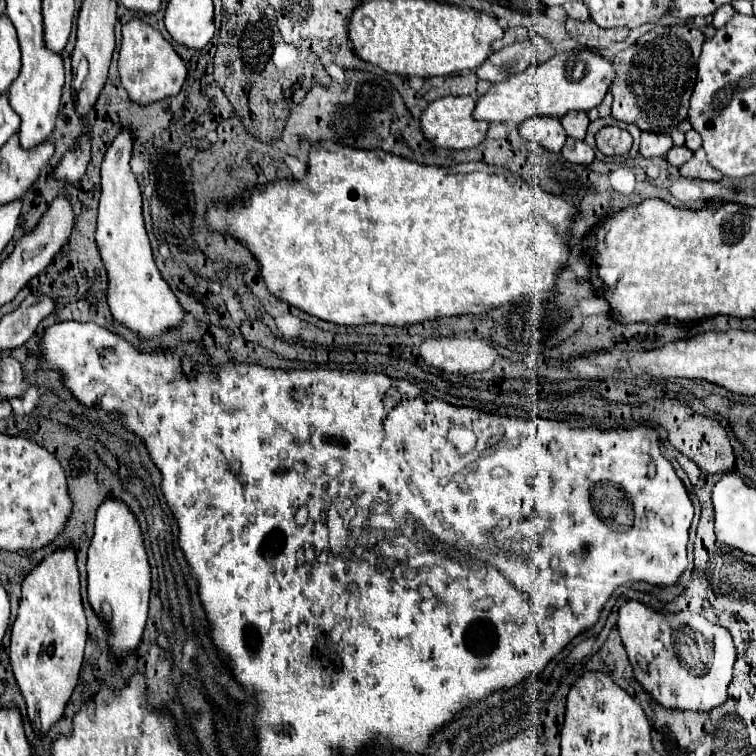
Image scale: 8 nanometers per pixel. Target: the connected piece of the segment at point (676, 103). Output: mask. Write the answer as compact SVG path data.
M694 24L656 26L642 34L634 44L614 56L614 82L610 86L614 96L614 118L638 126L642 132L672 132L688 116L688 100L696 84L696 60L704 44L704 34Z

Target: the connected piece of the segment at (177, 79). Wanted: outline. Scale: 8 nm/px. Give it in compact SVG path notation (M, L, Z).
M132 18L122 26L122 50L120 50L120 78L130 98L140 104L150 104L166 96L180 92L186 78L186 64L176 54L172 44L150 24L140 18Z

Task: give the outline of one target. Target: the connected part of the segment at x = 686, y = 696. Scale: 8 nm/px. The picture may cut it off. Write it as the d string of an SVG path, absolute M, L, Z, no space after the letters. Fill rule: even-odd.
M626 602L618 610L618 632L622 644L628 652L628 658L634 668L636 682L648 692L654 702L668 710L690 710L690 712L710 712L712 708L726 702L728 686L732 682L732 668L736 662L736 650L732 636L726 628L712 624L700 614L692 612L678 612L678 614L658 614L656 610L640 604L640 602Z

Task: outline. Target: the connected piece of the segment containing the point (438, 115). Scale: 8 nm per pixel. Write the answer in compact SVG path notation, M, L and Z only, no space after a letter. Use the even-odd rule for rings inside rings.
M444 96L438 100L432 100L420 116L420 130L428 142L440 148L450 148L450 150L464 150L464 148L474 148L486 138L488 122L478 122L472 118L476 100L472 96Z

